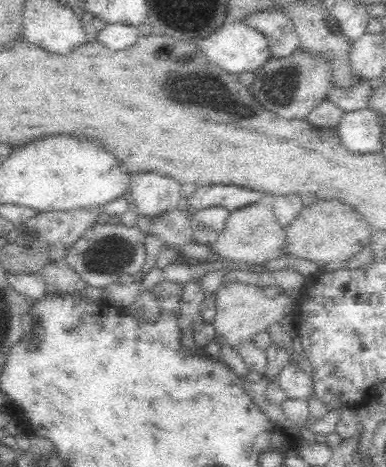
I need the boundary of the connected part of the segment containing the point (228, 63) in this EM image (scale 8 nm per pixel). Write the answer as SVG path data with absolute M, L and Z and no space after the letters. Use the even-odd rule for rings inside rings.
M243 21L223 22L214 27L208 34L192 38L192 42L208 56L208 60L226 72L238 72L238 70L254 70L258 68L269 56L269 47L265 36L254 29L252 25Z

